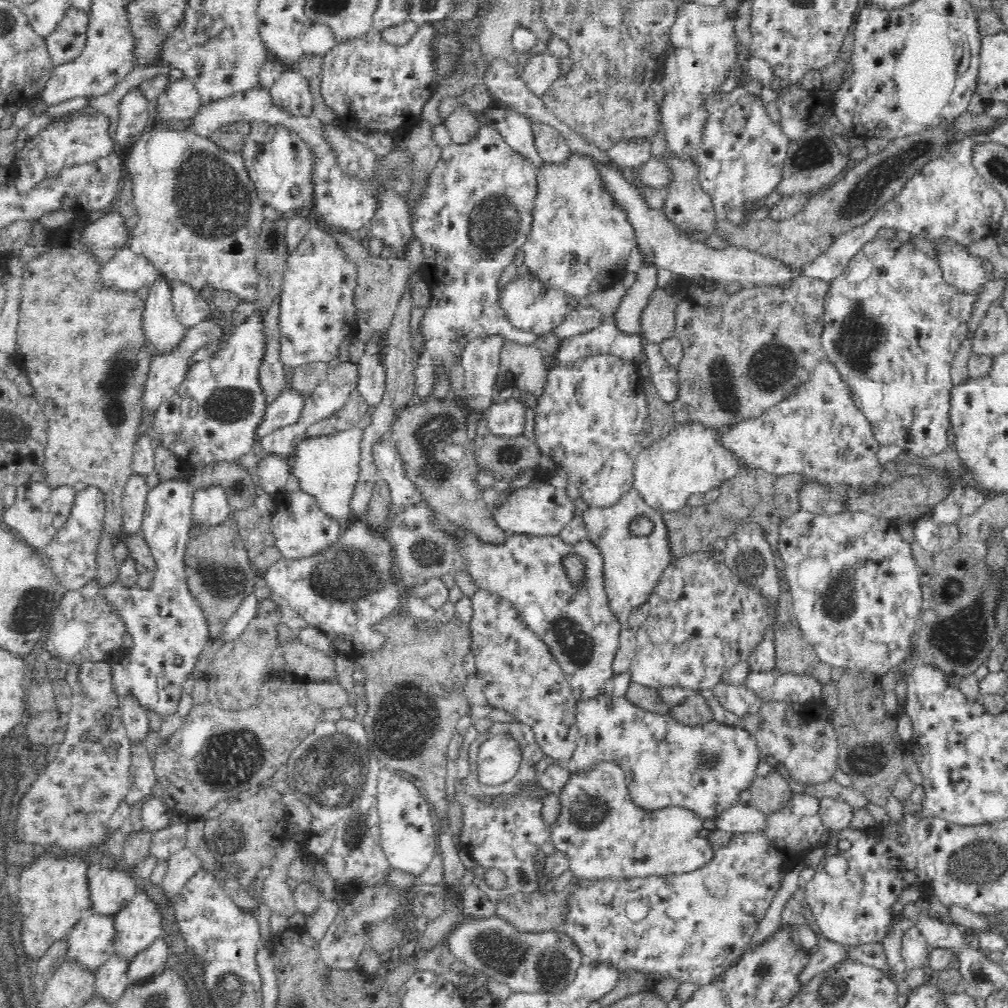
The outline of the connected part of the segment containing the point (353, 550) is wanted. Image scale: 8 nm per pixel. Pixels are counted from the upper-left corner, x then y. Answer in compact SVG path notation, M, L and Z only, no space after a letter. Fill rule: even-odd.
M356 519L344 527L338 540L324 552L315 554L313 557L294 560L283 556L275 564L268 567L262 578L268 585L267 589L286 600L310 627L315 627L328 637L336 636L336 638L329 639L339 654L356 655L354 632L358 630L360 618L370 618L374 614L388 616L392 612L392 608L396 608L396 604L400 604L400 596L374 596L374 590L384 590L384 586L396 588L399 585L397 578L402 578L402 575L396 569L396 564L392 559L391 544L385 535L378 535L372 529L368 529L362 519Z

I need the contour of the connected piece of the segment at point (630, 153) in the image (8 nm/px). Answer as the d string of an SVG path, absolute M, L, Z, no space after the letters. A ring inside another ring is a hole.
M639 138L635 142L624 140L615 143L608 151L610 164L628 172L639 167L653 156L652 141Z

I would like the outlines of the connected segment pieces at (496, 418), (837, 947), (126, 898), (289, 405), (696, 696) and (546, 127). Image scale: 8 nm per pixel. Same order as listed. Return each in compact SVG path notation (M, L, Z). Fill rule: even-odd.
M512 397L490 405L484 414L488 430L496 437L522 435L526 424L526 406L524 399L522 401Z
M819 936L817 951L810 955L808 964L800 973L800 982L805 985L817 974L830 970L837 962L848 958L850 949L854 949L850 944L828 941L824 936Z
M90 866L86 872L88 893L90 893L89 912L113 917L134 898L137 893L132 873L118 869Z
M294 388L284 389L282 394L264 408L262 422L256 426L256 439L262 440L282 426L296 422L300 418L305 398Z
M692 690L692 694L684 698L680 704L666 704L666 712L662 716L672 716L676 722L684 726L704 726L715 722L712 707L699 691Z
M548 123L532 124L534 132L534 143L536 149L540 153L540 157L548 164L562 166L566 161L570 160L572 152L569 151L566 141L554 126Z

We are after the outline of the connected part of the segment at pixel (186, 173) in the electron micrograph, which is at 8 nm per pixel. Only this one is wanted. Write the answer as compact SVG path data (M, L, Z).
M160 125L151 132L144 132L136 138L133 150L130 157L126 158L126 165L124 165L124 174L130 176L130 183L132 180L133 189L133 203L138 212L138 222L130 232L130 238L127 248L135 254L146 257L162 274L167 278L173 280L181 280L188 283L194 288L216 288L216 290L228 290L240 298L241 302L252 301L257 293L257 246L259 234L261 233L261 226L263 225L264 217L262 215L262 201L258 200L258 196L251 182L241 154L233 153L220 148L212 142L208 137L204 138L193 134L192 132L178 130L169 130L164 125Z

